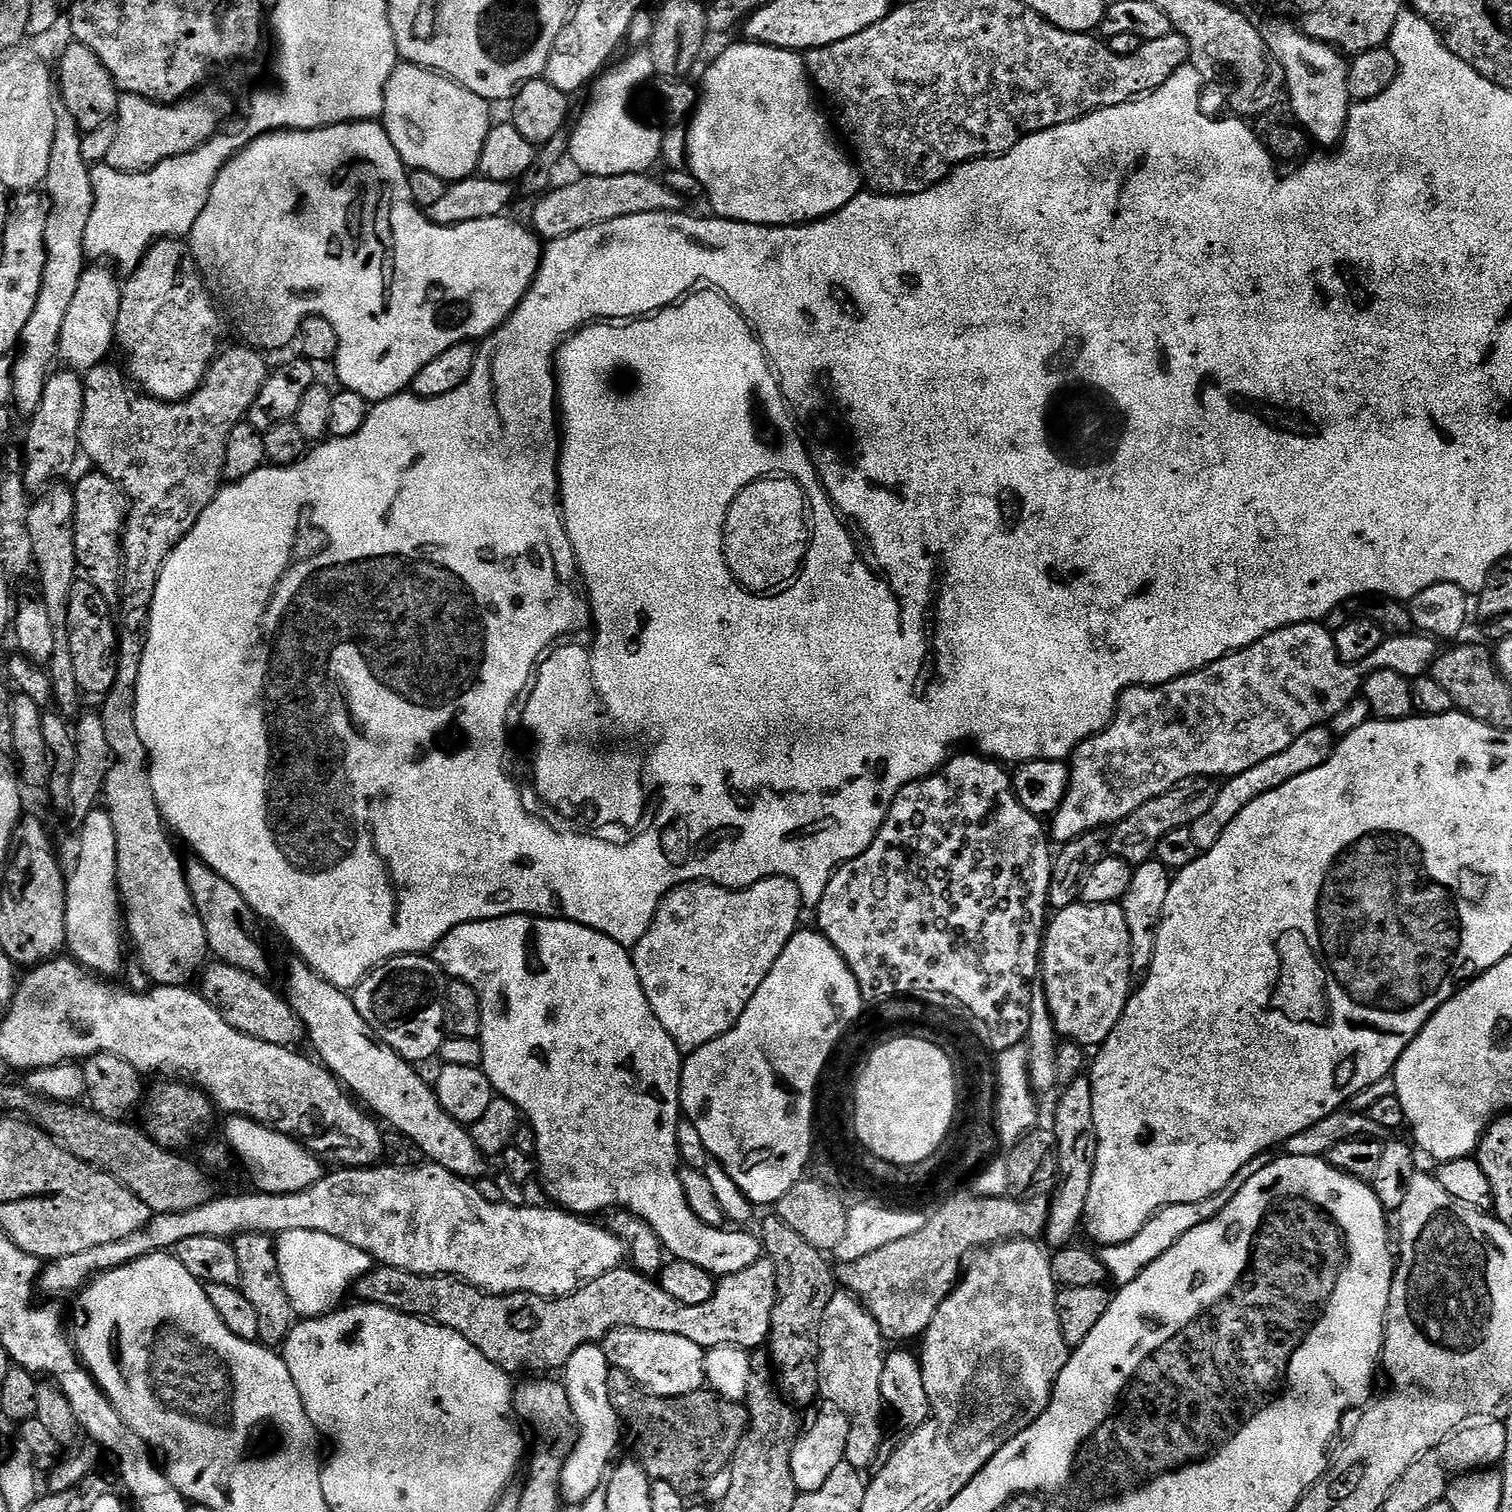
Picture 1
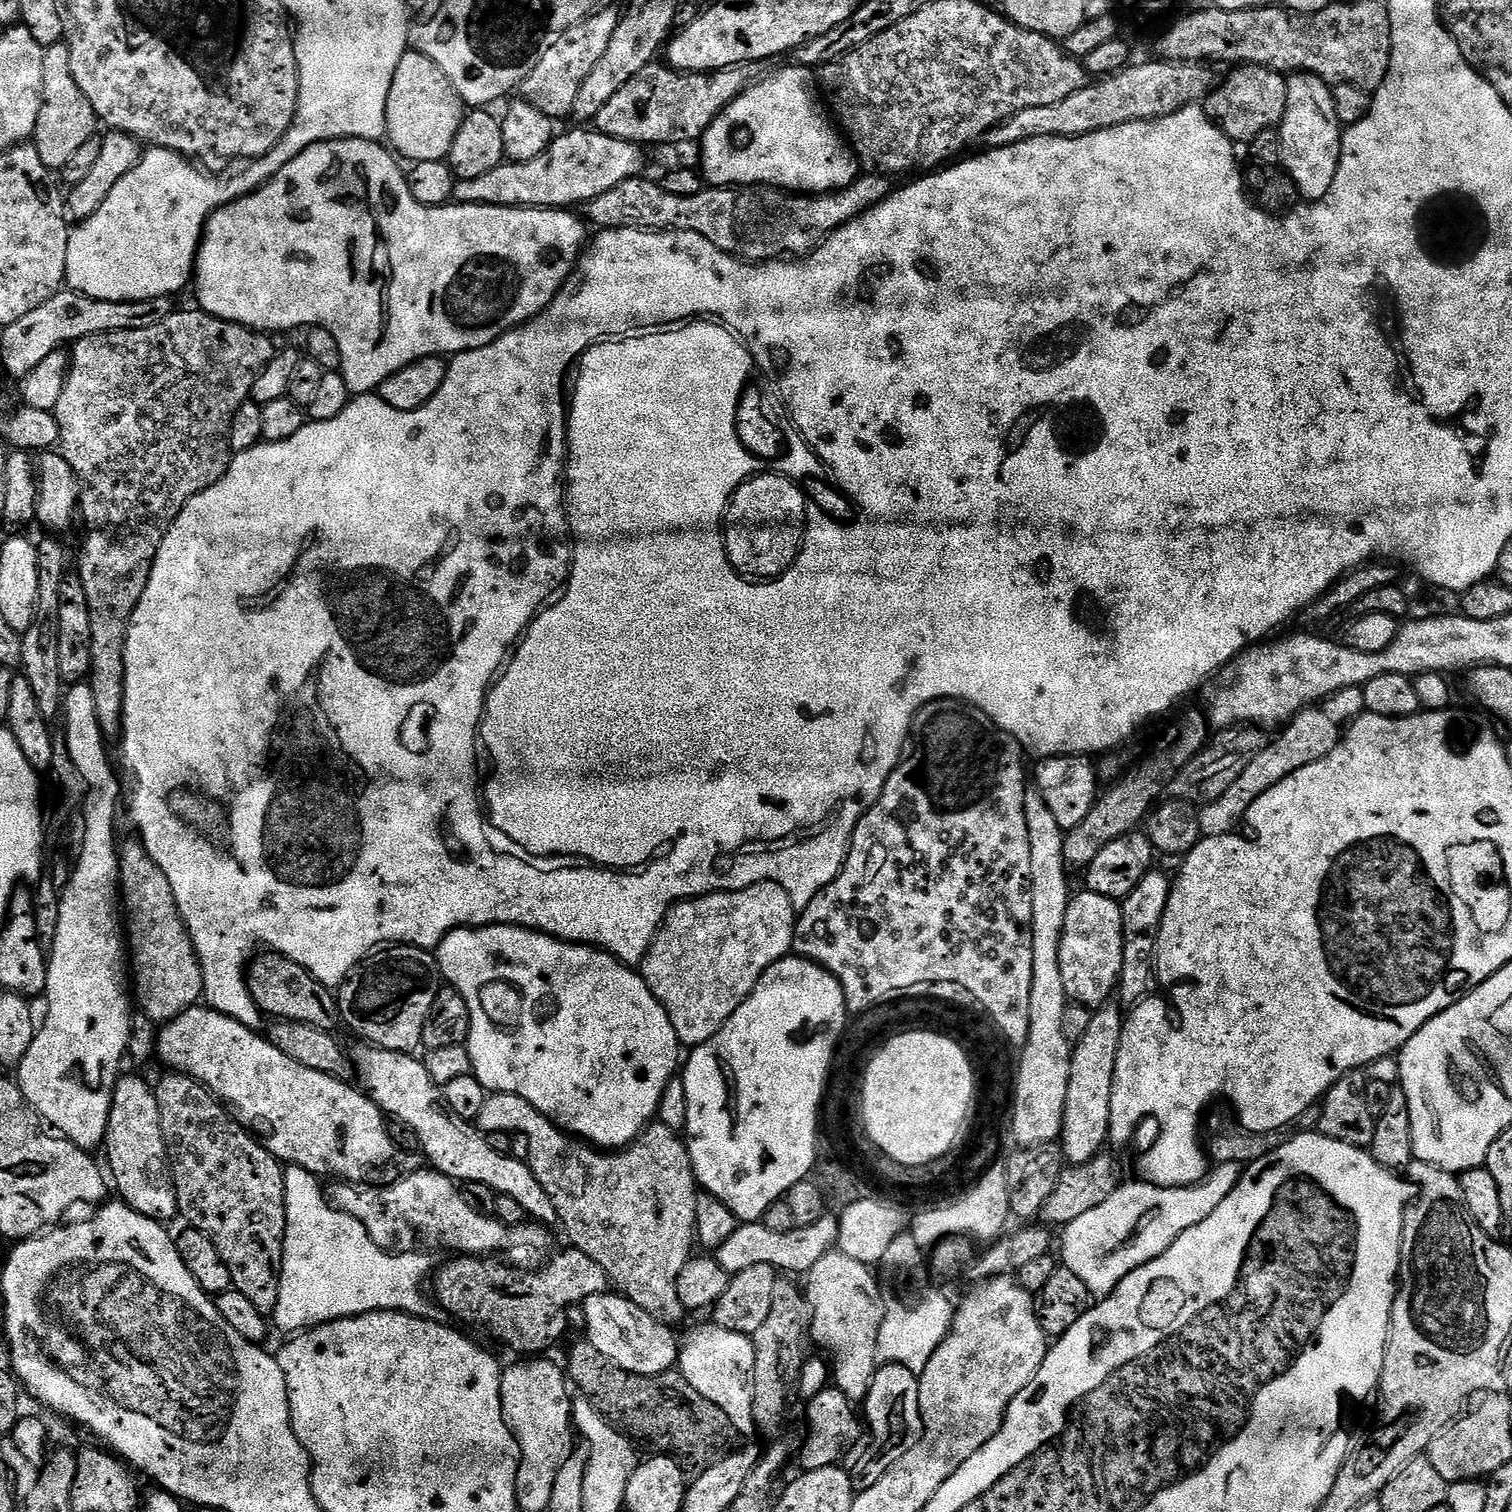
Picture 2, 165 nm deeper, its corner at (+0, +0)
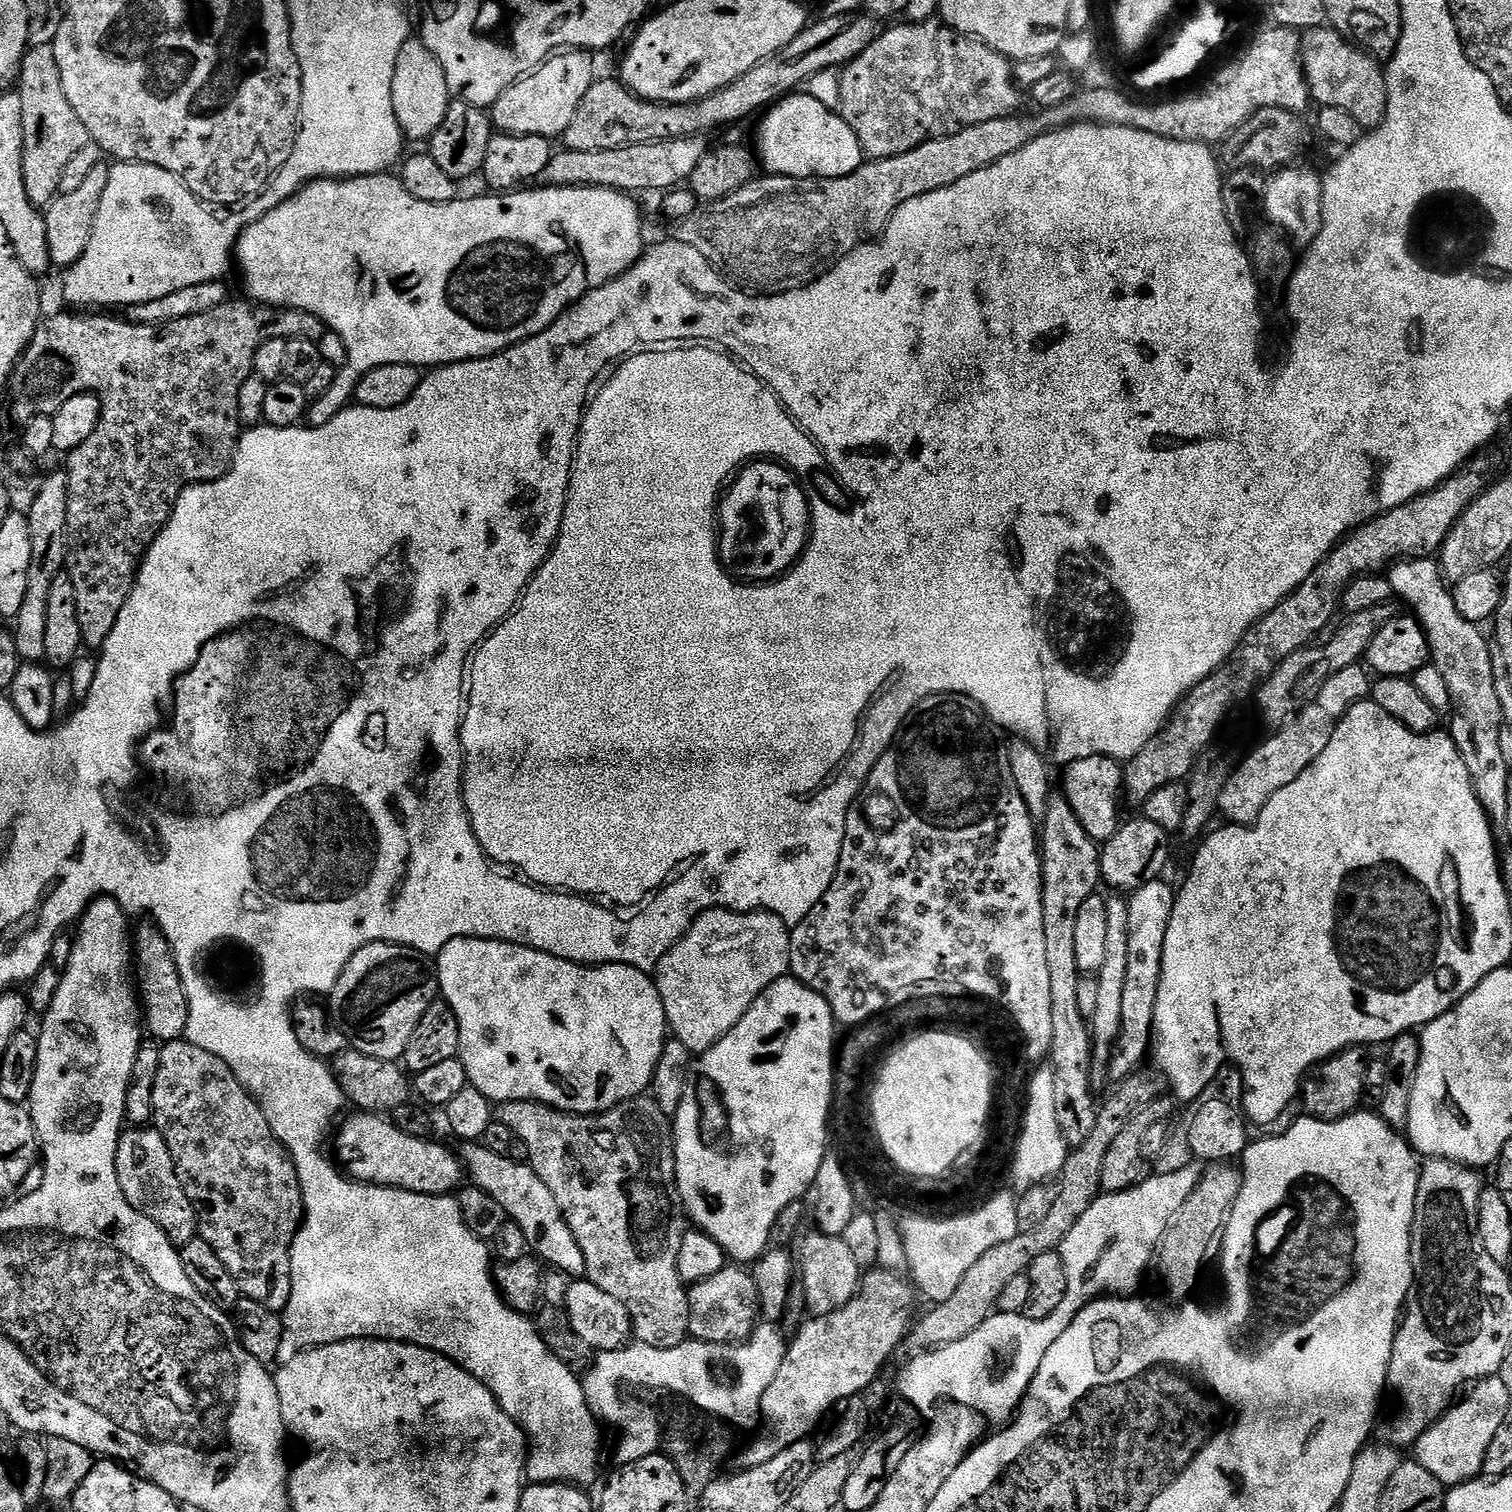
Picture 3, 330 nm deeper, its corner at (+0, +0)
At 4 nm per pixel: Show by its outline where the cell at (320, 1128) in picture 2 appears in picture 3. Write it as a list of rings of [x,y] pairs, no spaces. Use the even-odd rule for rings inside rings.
[[[357,1111],[355,1114],[356,1116],[352,1116],[349,1118],[348,1121],[345,1119],[343,1121],[344,1126],[341,1128],[339,1127],[338,1135],[335,1137],[336,1144],[340,1147],[340,1160],[338,1156],[338,1164],[341,1169],[351,1179],[361,1183],[361,1184],[376,1184],[379,1188],[397,1188],[398,1190],[406,1190],[407,1192],[413,1192],[414,1194],[426,1194],[427,1196],[446,1196],[452,1193],[455,1193],[457,1189],[461,1187],[462,1181],[465,1179],[466,1173],[464,1171],[463,1163],[457,1155],[455,1151],[451,1152],[450,1149],[447,1148],[444,1144],[435,1144],[435,1139],[429,1138],[427,1140],[419,1140],[418,1138],[410,1138],[410,1134],[402,1134],[402,1130],[398,1130],[398,1126],[394,1126],[392,1124],[391,1119],[385,1118],[383,1115],[380,1114],[369,1114],[366,1112]]]

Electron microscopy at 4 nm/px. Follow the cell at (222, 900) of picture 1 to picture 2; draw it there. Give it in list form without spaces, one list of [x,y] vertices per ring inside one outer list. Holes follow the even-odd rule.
[[[264,950],[253,959],[250,965],[250,987],[254,1002],[265,1017],[302,1022],[327,1032],[332,1032],[335,1024],[338,1024],[340,1006],[333,989],[315,980],[301,964],[287,960],[278,952]]]

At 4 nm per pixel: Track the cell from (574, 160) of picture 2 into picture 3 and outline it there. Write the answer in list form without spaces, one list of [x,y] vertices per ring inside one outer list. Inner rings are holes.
[[[683,136],[649,144],[624,144],[614,150],[570,150],[564,148],[550,158],[539,183],[550,188],[612,188],[615,192],[657,192],[681,187],[691,181],[694,166],[710,150],[708,136]]]

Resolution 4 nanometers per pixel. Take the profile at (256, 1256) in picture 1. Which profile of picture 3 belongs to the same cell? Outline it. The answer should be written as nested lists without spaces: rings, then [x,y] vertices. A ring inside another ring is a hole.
[[[186,1038],[169,1040],[160,1049],[158,1078],[154,1078],[152,1124],[156,1131],[162,1134],[166,1146],[174,1158],[174,1166],[182,1190],[186,1190],[186,1198],[190,1198],[190,1202],[194,1206],[199,1239],[210,1242],[210,1247],[213,1248],[214,1254],[218,1254],[222,1266],[226,1266],[226,1270],[230,1270],[230,1278],[234,1278],[234,1282],[238,1282],[238,1290],[243,1299],[258,1302],[270,1309],[271,1312],[283,1313],[284,1308],[290,1302],[290,1294],[292,1293],[292,1243],[296,1235],[300,1233],[301,1224],[304,1223],[304,1195],[292,1155],[284,1149],[284,1143],[277,1138],[274,1130],[270,1130],[268,1116],[260,1107],[256,1097],[245,1088],[243,1082],[234,1074],[234,1070],[230,1070],[230,1066],[226,1066],[226,1062],[222,1062],[222,1058],[210,1054],[210,1050],[202,1050],[202,1046],[194,1046]]]

